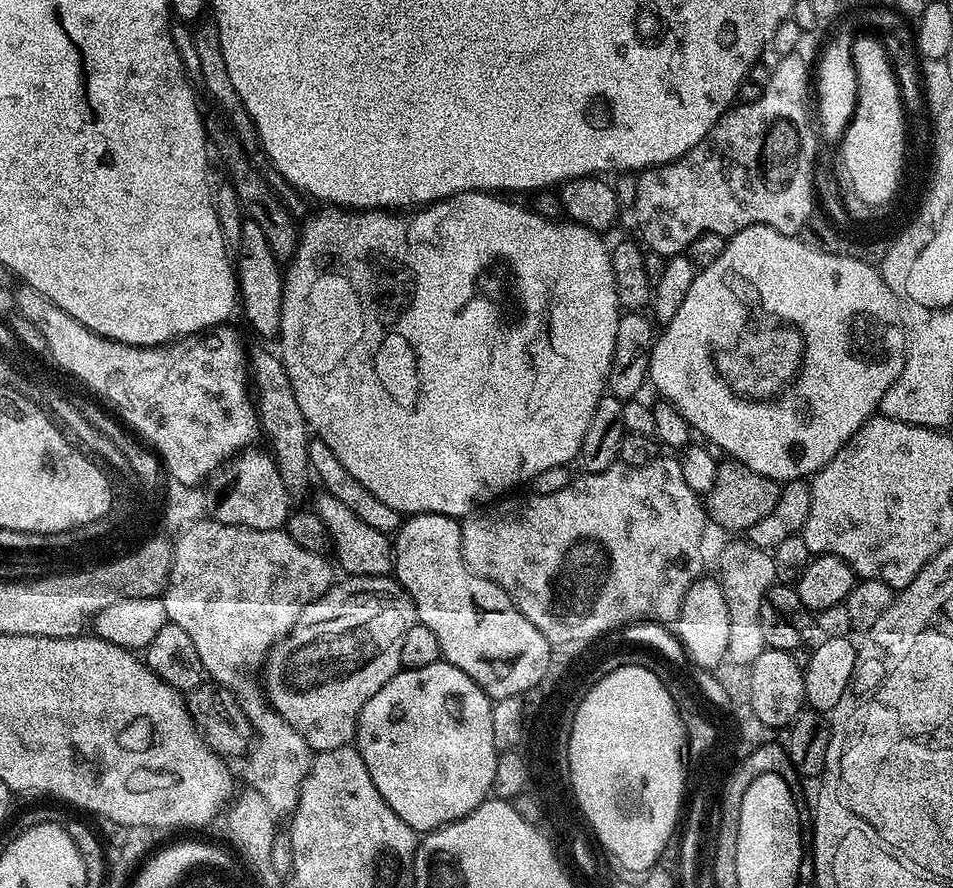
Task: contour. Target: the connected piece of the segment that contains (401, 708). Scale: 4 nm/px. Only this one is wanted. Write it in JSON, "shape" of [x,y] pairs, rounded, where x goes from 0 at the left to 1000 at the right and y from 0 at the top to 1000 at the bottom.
{"shape":[[[459,745],[442,752],[426,752],[417,757],[413,764],[409,764],[409,768],[405,768],[405,773],[401,773],[401,777],[397,777],[397,782],[392,782],[392,786],[388,786],[388,791],[384,791],[384,795],[380,795],[374,814],[373,841],[377,842],[384,858],[384,867],[388,867],[388,876],[392,876],[392,885],[397,885],[397,894],[401,894],[401,899],[411,909],[413,917],[418,917],[418,921],[422,921],[422,926],[429,928],[437,938],[448,939],[468,928],[474,928],[486,919],[491,919],[503,905],[513,900],[520,866],[518,818],[514,813],[517,800],[518,793],[514,785],[493,762],[485,759],[483,752],[477,752],[469,745]]]}

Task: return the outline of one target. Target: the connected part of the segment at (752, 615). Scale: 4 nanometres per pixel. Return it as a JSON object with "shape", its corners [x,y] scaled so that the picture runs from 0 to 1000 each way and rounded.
{"shape":[[[772,606],[769,613],[760,617],[756,626],[756,645],[753,652],[758,664],[762,669],[762,687],[766,687],[766,727],[762,743],[773,747],[779,752],[785,752],[795,736],[803,732],[800,718],[800,700],[797,688],[804,664],[815,657],[810,622],[804,617],[796,617],[786,613],[784,607]]]}

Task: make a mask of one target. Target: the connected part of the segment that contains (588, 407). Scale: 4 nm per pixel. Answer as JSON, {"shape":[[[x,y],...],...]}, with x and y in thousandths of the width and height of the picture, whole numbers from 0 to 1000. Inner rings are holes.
{"shape":[[[508,214],[483,216],[478,225],[471,225],[469,230],[462,230],[459,234],[450,234],[449,239],[442,239],[441,242],[429,248],[411,247],[408,243],[361,243],[354,239],[341,240],[325,251],[323,259],[319,262],[319,274],[311,271],[311,284],[305,293],[301,294],[300,305],[297,307],[298,330],[296,331],[296,358],[292,375],[292,384],[294,383],[292,400],[303,423],[308,448],[312,449],[313,458],[317,462],[324,483],[335,494],[342,498],[342,502],[355,516],[355,520],[359,520],[359,525],[363,525],[363,529],[367,529],[367,534],[371,534],[371,538],[376,538],[376,543],[380,543],[380,547],[384,547],[384,552],[388,552],[392,561],[405,565],[405,570],[409,570],[414,577],[421,579],[454,577],[465,581],[486,583],[501,575],[505,570],[536,555],[533,554],[536,550],[541,550],[545,545],[553,546],[561,536],[569,534],[569,529],[577,529],[577,525],[599,524],[609,512],[611,493],[615,493],[615,480],[619,480],[619,471],[623,471],[623,462],[636,444],[638,422],[644,403],[644,381],[648,381],[648,363],[653,348],[648,340],[648,327],[644,322],[642,286],[639,276],[634,276],[635,267],[629,261],[622,261],[620,257],[599,251],[592,245],[576,248],[566,238],[557,239],[554,234],[545,234],[544,231],[536,230],[533,225],[536,224],[526,223],[524,220],[513,218]],[[361,311],[369,312],[369,315],[374,316],[375,324],[378,324],[378,331],[382,333],[390,333],[390,329],[403,329],[403,320],[407,320],[407,329],[411,329],[411,419],[386,419],[390,410],[361,410],[361,396],[357,396],[357,387],[344,387],[344,383],[357,383],[357,378],[353,378],[353,374],[344,369],[344,351],[353,351],[353,347],[344,347],[344,342],[357,342],[357,329],[353,329],[353,324],[361,320]]]}

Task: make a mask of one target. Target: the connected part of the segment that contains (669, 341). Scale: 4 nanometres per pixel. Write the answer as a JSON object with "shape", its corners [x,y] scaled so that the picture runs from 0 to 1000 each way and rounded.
{"shape":[[[803,252],[780,257],[763,271],[758,286],[749,295],[736,301],[729,307],[727,320],[721,328],[716,345],[707,358],[696,366],[694,374],[697,375],[688,378],[688,389],[684,392],[680,413],[683,436],[688,436],[693,440],[692,445],[714,463],[727,488],[735,490],[736,486],[744,501],[752,500],[760,508],[761,515],[787,525],[787,529],[815,543],[843,541],[855,536],[917,467],[930,439],[934,439],[942,421],[946,421],[949,395],[953,389],[951,357],[944,338],[936,330],[934,322],[930,322],[927,310],[920,303],[918,306],[908,293],[892,287],[863,285],[861,282],[852,280],[839,268],[821,264]]]}

